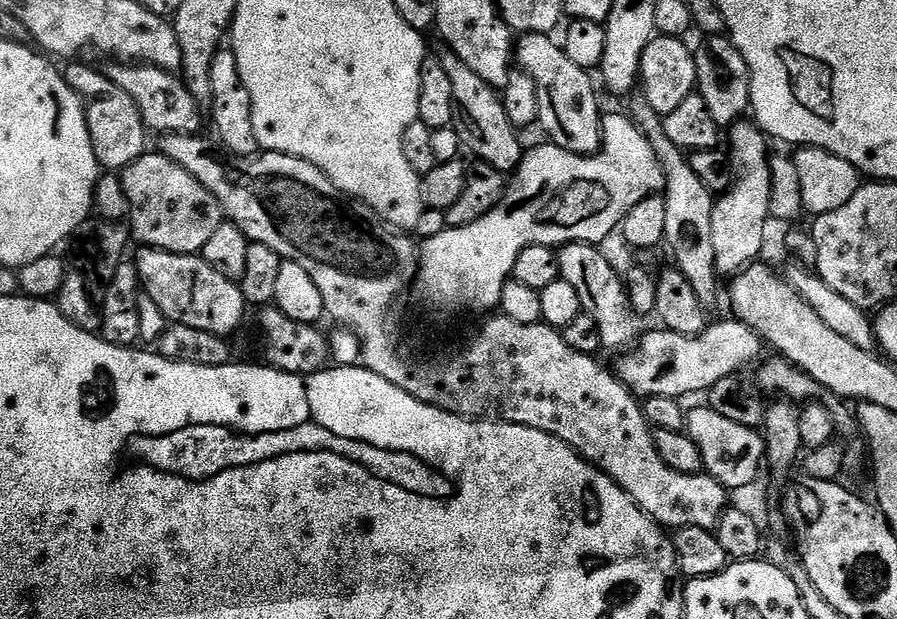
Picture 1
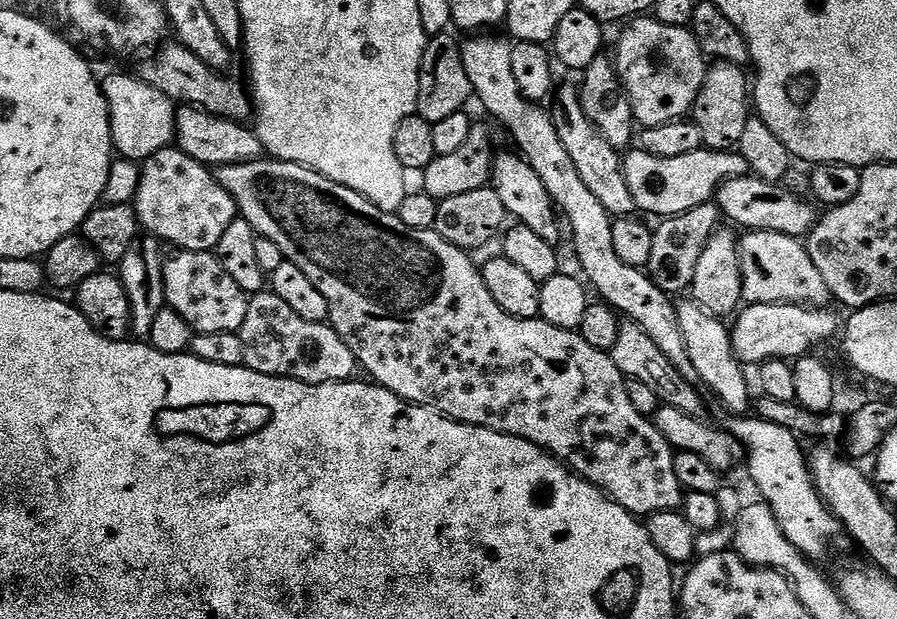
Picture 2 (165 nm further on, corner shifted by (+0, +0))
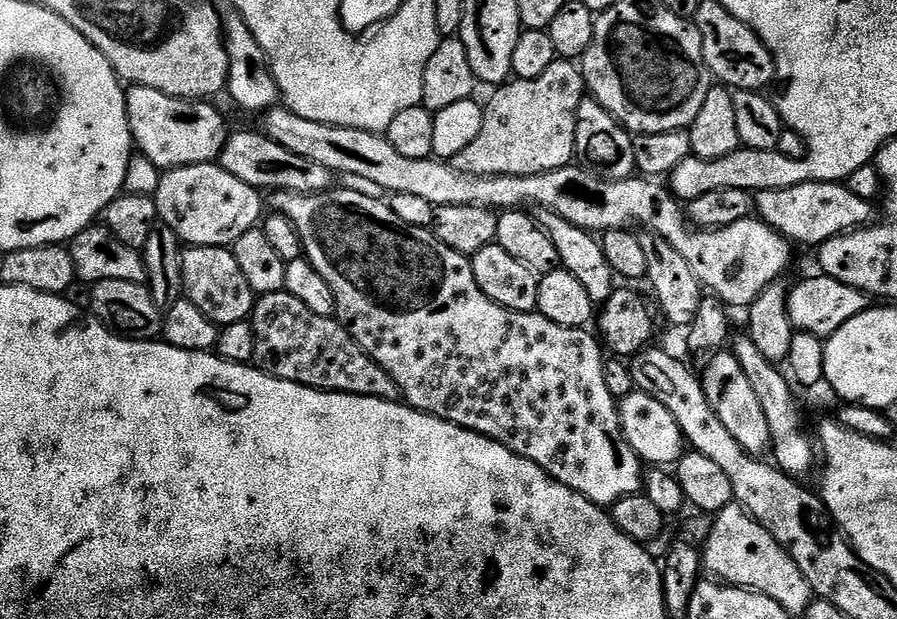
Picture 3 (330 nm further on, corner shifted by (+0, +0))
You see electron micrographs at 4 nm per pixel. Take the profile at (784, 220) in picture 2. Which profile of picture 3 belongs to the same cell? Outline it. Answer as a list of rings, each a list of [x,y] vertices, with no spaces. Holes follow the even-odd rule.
[[[811,180],[782,190],[758,192],[754,196],[755,215],[796,246],[819,246],[830,238],[871,225],[874,220],[872,208],[869,201],[850,194],[850,190],[843,183],[831,180]]]

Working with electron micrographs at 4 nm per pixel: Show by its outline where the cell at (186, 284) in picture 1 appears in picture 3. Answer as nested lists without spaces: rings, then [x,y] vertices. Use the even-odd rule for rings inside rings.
[[[188,246],[182,251],[183,299],[194,302],[210,322],[217,326],[233,324],[249,319],[252,307],[256,305],[257,295],[250,290],[250,282],[242,275],[238,267],[238,258],[234,258],[231,248],[218,246]]]

